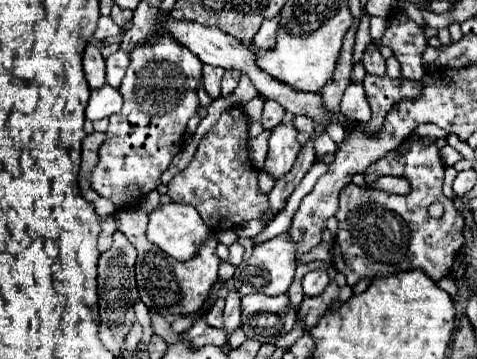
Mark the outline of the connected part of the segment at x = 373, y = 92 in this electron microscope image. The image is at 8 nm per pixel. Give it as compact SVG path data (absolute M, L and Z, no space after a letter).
M366 73L364 91L372 107L372 121L364 127L366 133L376 135L384 127L384 117L404 99L416 99L422 91L420 81L410 79L390 79L390 77L372 77Z

